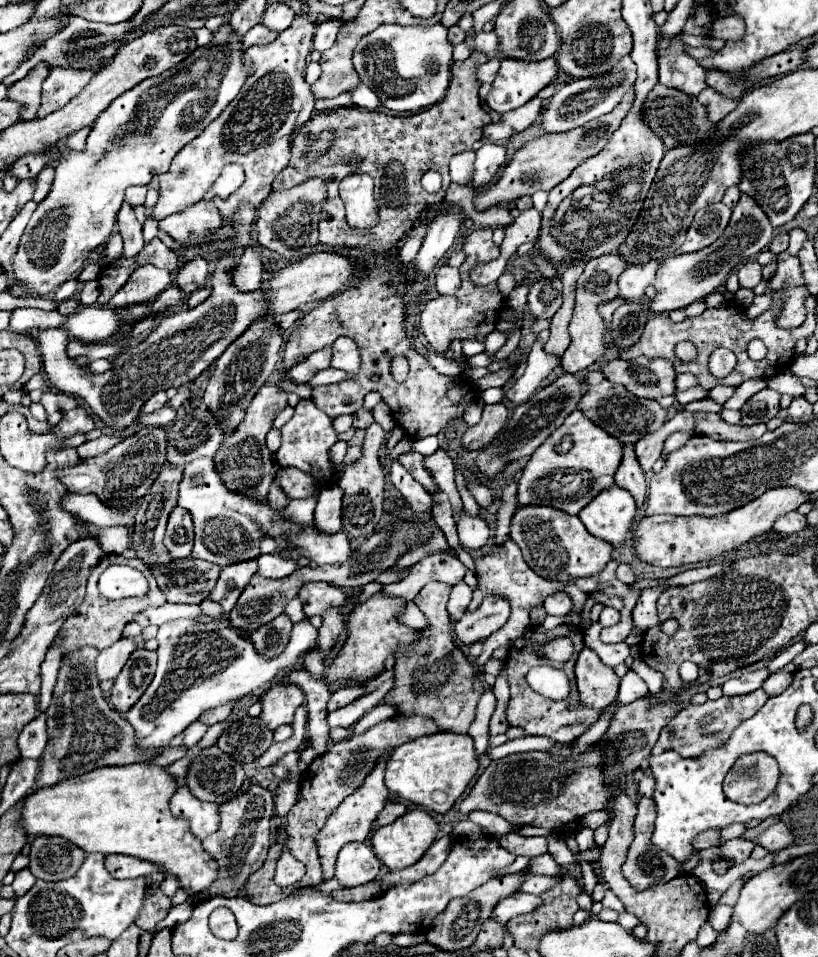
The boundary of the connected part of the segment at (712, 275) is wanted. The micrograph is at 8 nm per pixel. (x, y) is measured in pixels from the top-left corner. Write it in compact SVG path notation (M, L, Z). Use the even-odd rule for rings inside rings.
M746 194L740 196L738 204L732 210L732 218L728 228L722 232L720 240L710 244L708 248L702 248L694 254L676 254L664 260L664 264L658 268L656 274L656 290L658 294L650 300L650 308L654 312L670 312L686 308L688 304L696 300L704 300L706 296L714 294L726 280L726 276L744 260L750 260L752 256L760 254L768 242L774 238L774 228L768 220L768 216L762 212L762 208Z

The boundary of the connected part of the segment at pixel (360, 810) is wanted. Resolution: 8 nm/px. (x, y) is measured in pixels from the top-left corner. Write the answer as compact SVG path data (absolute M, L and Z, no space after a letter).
M384 752L384 756L380 756L380 760L376 762L376 768L372 768L372 772L364 778L364 784L360 784L360 788L356 788L356 792L346 796L346 800L328 818L326 826L318 832L316 844L318 844L318 854L322 858L322 868L324 868L324 878L326 880L330 880L334 876L334 864L336 864L338 850L344 844L348 844L348 842L366 840L370 830L372 830L372 822L382 812L382 808L386 806L386 802L388 802L388 788L384 786L382 780L384 780L384 768L386 768L388 758L390 758L390 752Z

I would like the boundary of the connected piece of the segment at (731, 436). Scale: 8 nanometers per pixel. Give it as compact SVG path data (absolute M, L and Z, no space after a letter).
M700 414L696 418L696 434L710 436L714 440L734 440L734 442L744 442L752 438L760 438L766 432L766 424L756 424L756 426L730 426L720 418L720 414Z

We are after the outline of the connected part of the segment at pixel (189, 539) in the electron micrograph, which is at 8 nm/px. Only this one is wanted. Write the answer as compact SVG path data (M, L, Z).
M174 508L168 518L168 528L164 536L164 546L174 558L188 558L194 542L194 524L192 516L184 508Z

